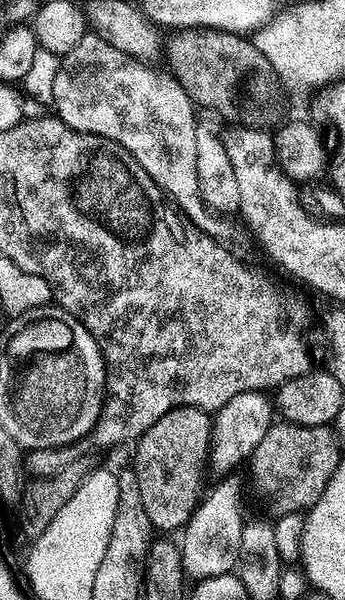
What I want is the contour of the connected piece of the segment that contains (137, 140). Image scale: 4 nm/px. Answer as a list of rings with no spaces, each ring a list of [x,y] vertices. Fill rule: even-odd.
[[[77,48],[63,55],[60,71],[54,78],[52,106],[55,117],[79,134],[95,135],[109,144],[117,142],[121,146],[119,149],[151,176],[157,188],[164,191],[177,207],[184,208],[188,202],[188,178],[190,182],[195,175],[198,156],[196,139],[198,110],[192,99],[179,84],[173,84],[171,81],[163,82],[152,71],[155,69],[122,52],[109,48],[84,49]]]

